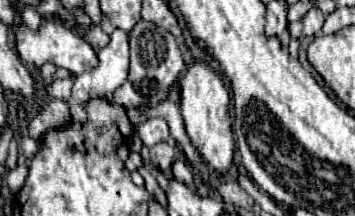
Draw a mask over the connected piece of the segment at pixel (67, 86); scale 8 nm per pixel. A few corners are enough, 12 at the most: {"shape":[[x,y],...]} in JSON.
{"shape":[[72,78],[54,80],[50,96],[68,100],[72,90]]}

